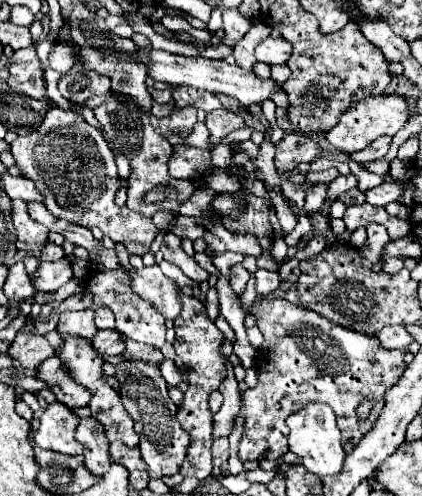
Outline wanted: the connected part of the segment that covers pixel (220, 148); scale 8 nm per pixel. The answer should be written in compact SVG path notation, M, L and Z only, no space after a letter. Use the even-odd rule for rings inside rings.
M219 144L211 151L211 162L214 167L228 167L231 164L232 152L229 145Z

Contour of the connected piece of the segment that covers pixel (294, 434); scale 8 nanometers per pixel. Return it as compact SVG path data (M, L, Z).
M316 402L306 404L302 410L292 414L286 420L286 424L290 428L290 436L288 436L290 452L294 452L300 458L300 464L308 472L316 474L318 478L324 478L324 476L336 476L342 470L346 454L340 442L340 430L336 426L336 416L330 410L330 406L316 404Z

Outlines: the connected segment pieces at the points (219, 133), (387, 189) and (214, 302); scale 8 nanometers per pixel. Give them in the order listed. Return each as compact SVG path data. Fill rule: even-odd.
M218 108L214 112L206 114L206 126L210 130L210 140L218 142L220 138L224 138L226 134L238 130L238 128L246 128L244 118L228 108Z
M380 184L372 190L366 192L366 202L374 204L374 206L386 206L390 202L396 202L402 196L402 190L398 184Z
M215 287L209 288L209 291L206 294L206 299L206 313L210 320L214 322L220 314L218 294Z

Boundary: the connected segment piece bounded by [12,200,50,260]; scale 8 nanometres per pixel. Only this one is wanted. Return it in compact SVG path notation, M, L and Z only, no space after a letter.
M12 200L12 208L14 208L14 226L18 232L18 250L24 250L32 254L32 258L40 260L42 250L48 244L50 230L30 218L26 202Z

